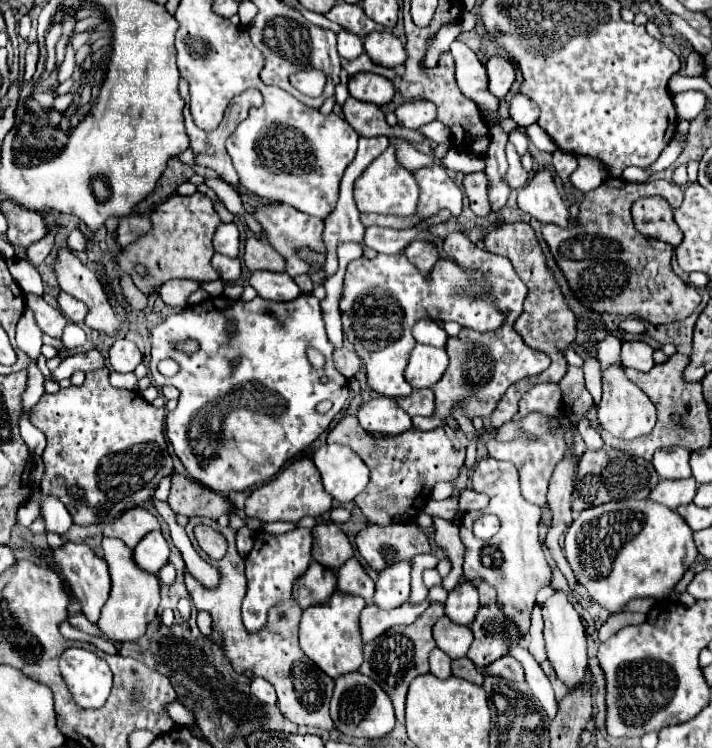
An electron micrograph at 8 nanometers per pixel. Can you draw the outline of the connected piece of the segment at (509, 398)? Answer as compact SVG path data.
M509 223L509 225L503 225L495 231L491 231L487 237L485 237L485 247L487 251L495 253L495 255L503 255L507 257L511 263L513 263L513 269L515 273L519 275L519 279L527 285L529 293L523 301L523 313L521 317L515 321L515 329L517 333L523 337L523 341L535 349L541 349L545 351L553 363L547 371L543 371L541 375L537 377L531 377L531 379L525 379L521 383L515 383L507 389L505 397L501 397L499 405L495 407L495 411L491 413L491 427L501 427L503 423L511 421L517 413L517 407L519 407L519 399L523 397L523 393L533 387L535 383L559 383L567 371L567 361L563 359L563 355L559 353L559 349L565 349L565 345L571 345L575 341L575 315L573 311L565 305L563 301L563 295L559 291L559 285L555 283L553 275L549 273L547 265L545 265L545 257L541 253L541 247L539 247L539 241L533 233L533 229L527 225L527 223Z

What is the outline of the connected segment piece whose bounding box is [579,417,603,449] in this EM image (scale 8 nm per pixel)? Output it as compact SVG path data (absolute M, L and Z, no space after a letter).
M583 417L581 421L583 421L583 423L579 423L579 433L581 433L581 437L583 437L587 449L599 449L599 447L603 447L603 439L601 439L601 435L587 423L585 417Z

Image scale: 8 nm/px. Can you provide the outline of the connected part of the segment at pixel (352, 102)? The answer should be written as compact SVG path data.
M349 97L343 105L343 115L345 121L359 133L365 137L377 137L377 135L387 135L387 137L403 137L409 143L419 143L423 139L423 135L419 131L413 129L403 129L399 125L389 127L385 123L385 115L383 111L373 105L373 103L365 103L359 99Z

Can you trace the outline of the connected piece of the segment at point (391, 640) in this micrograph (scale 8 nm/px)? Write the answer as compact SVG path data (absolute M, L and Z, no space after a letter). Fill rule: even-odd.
M431 603L427 611L415 623L391 627L383 635L379 635L375 641L365 645L365 661L359 667L359 671L371 677L375 683L381 685L383 691L389 693L393 707L395 707L395 715L397 715L397 727L405 725L405 695L407 695L411 681L417 675L429 673L427 657L429 657L429 651L435 647L431 629L441 617L443 617L443 603ZM397 697L403 697L403 699L397 699Z

